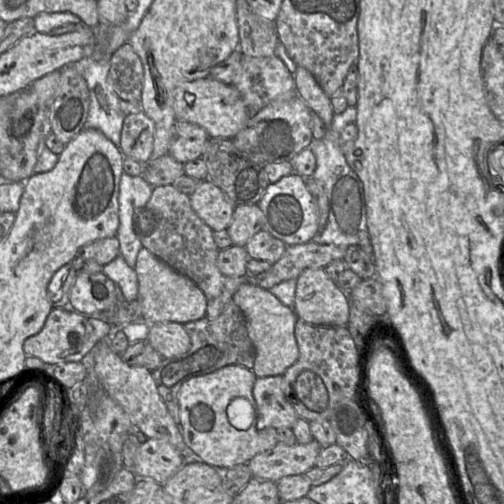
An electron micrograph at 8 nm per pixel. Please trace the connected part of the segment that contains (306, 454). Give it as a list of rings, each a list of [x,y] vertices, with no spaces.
[[[316,440],[291,446],[278,442],[272,449],[255,455],[247,465],[254,478],[278,482],[286,476],[303,475],[315,467],[321,449]]]

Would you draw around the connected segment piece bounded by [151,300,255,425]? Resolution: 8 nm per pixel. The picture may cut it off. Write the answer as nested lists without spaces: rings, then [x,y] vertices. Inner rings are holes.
[[[231,300],[216,318],[207,316],[184,324],[184,328],[191,339],[189,350],[181,355],[163,358],[159,367],[152,372],[157,390],[166,407],[179,425],[179,392],[187,380],[210,374],[227,365],[240,365],[252,370],[255,362],[255,348],[248,336],[246,320],[239,306]]]

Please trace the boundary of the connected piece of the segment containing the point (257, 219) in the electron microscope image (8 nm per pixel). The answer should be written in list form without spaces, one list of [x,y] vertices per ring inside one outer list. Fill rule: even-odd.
[[[257,204],[235,207],[226,229],[233,245],[245,247],[247,242],[264,227],[264,214]]]

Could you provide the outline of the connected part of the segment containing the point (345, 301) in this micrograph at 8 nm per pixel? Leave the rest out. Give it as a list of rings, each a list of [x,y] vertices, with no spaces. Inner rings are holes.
[[[307,268],[297,278],[293,310],[298,317],[314,326],[346,327],[350,313],[348,293],[340,289],[324,268]]]

